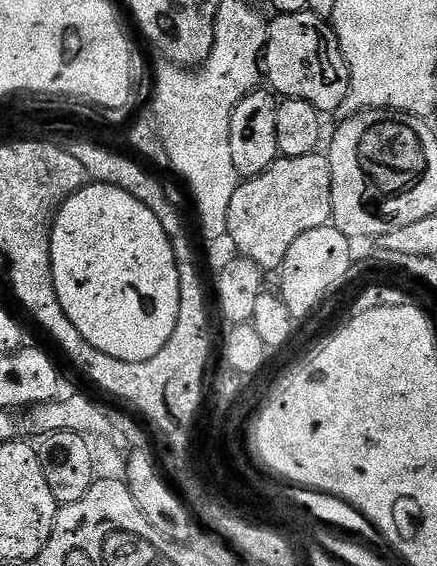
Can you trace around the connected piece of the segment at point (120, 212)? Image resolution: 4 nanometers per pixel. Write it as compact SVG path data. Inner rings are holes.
M88 183L81 191L77 191L71 198L59 208L55 214L55 222L51 224L51 266L53 267L53 287L57 287L57 299L61 299L61 307L65 307L65 315L69 315L69 320L77 331L97 351L105 351L105 355L113 355L113 359L121 359L125 363L141 363L145 359L153 359L165 343L169 343L169 335L173 335L173 327L177 327L177 315L181 307L181 283L179 282L179 272L175 262L175 252L171 246L169 235L165 227L161 227L161 219L141 203L141 199L133 199L129 191L121 191L121 187L112 185L100 185L98 183Z

